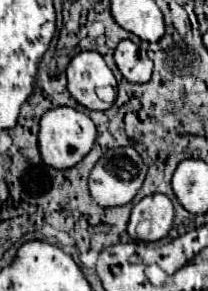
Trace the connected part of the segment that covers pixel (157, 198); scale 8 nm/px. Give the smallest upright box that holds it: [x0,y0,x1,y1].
[127,193,173,241]

